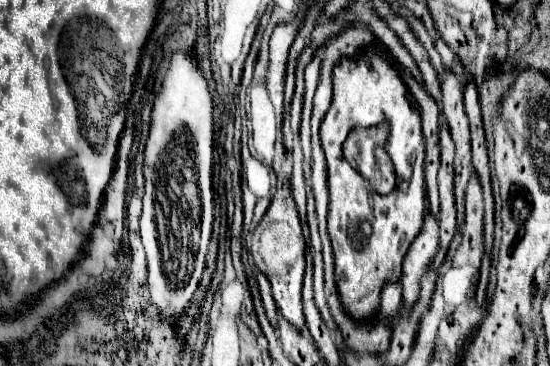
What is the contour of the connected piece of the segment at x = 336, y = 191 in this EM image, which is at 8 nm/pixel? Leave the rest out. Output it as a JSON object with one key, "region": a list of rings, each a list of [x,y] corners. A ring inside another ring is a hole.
{"region":[[[364,49],[358,59],[340,59],[332,75],[334,95],[320,127],[320,139],[328,161],[328,237],[334,249],[336,285],[344,309],[354,319],[366,319],[378,311],[380,289],[386,281],[400,279],[404,255],[418,235],[426,213],[424,183],[424,135],[422,117],[400,73],[376,49]],[[390,121],[388,151],[396,165],[396,189],[390,195],[372,197],[368,181],[342,157],[342,143],[352,127],[368,127]]]}

